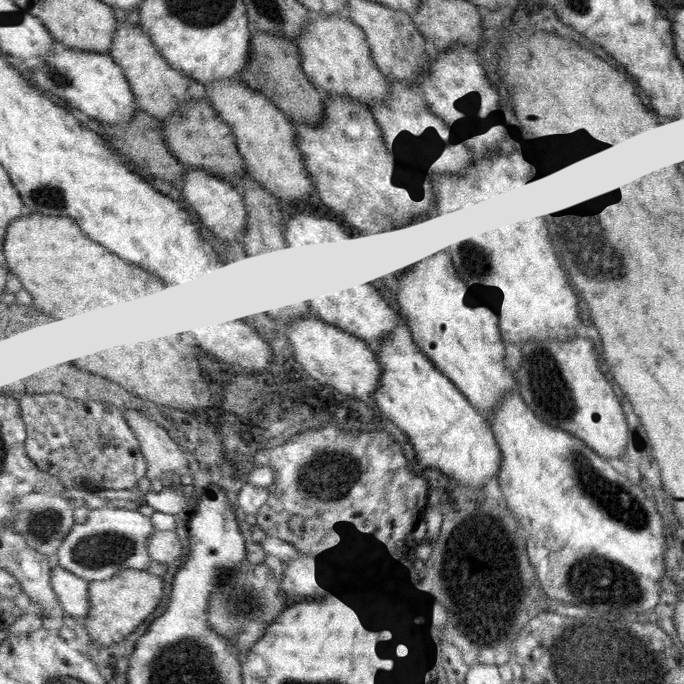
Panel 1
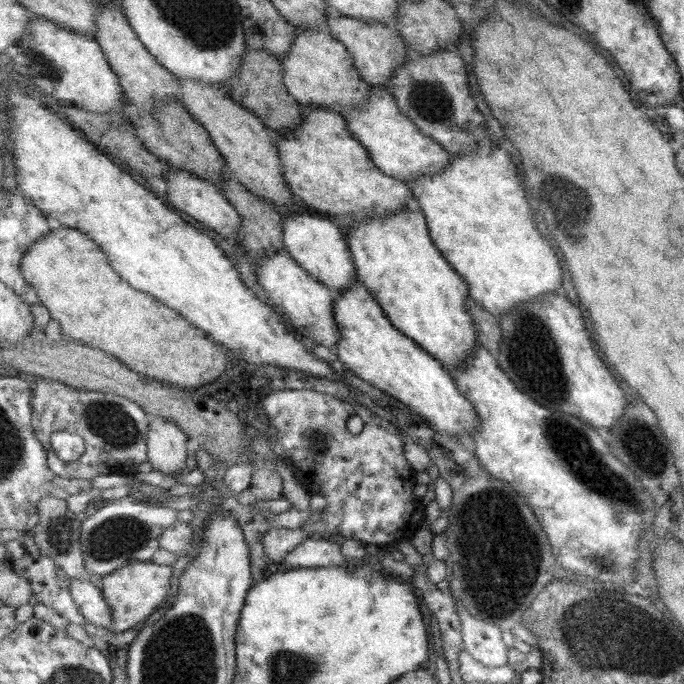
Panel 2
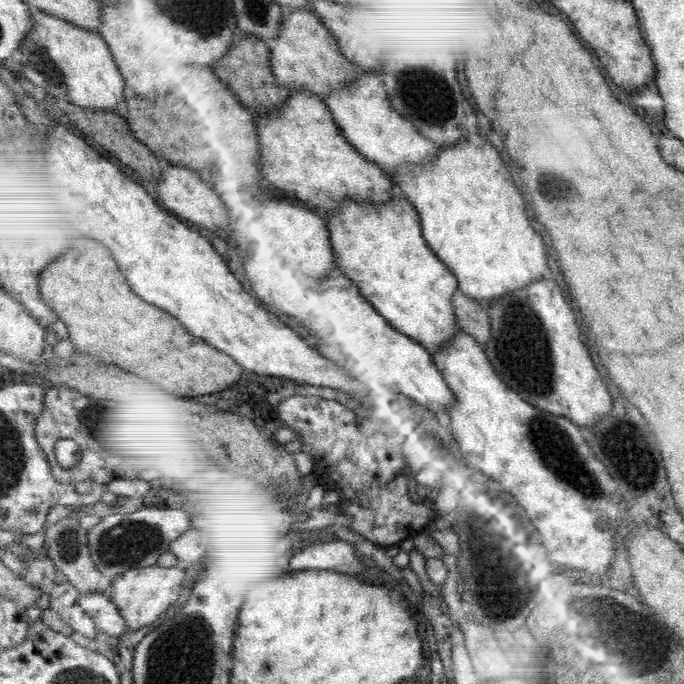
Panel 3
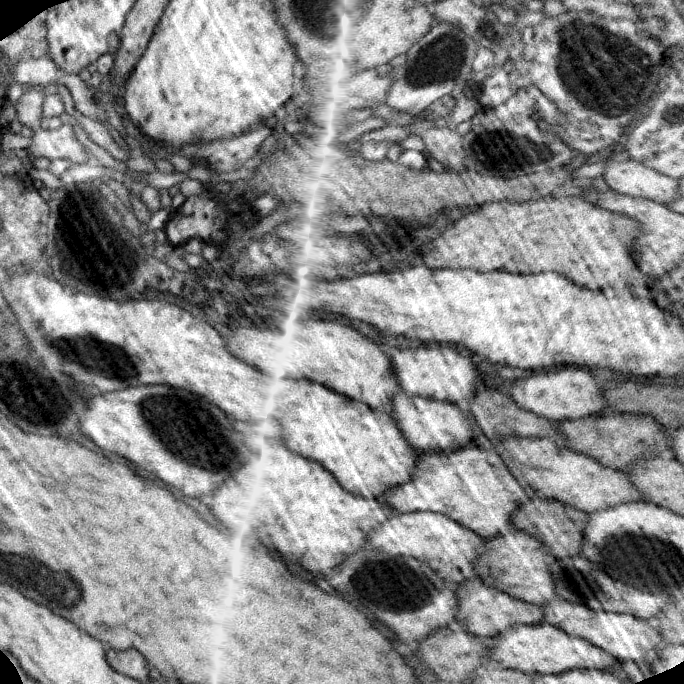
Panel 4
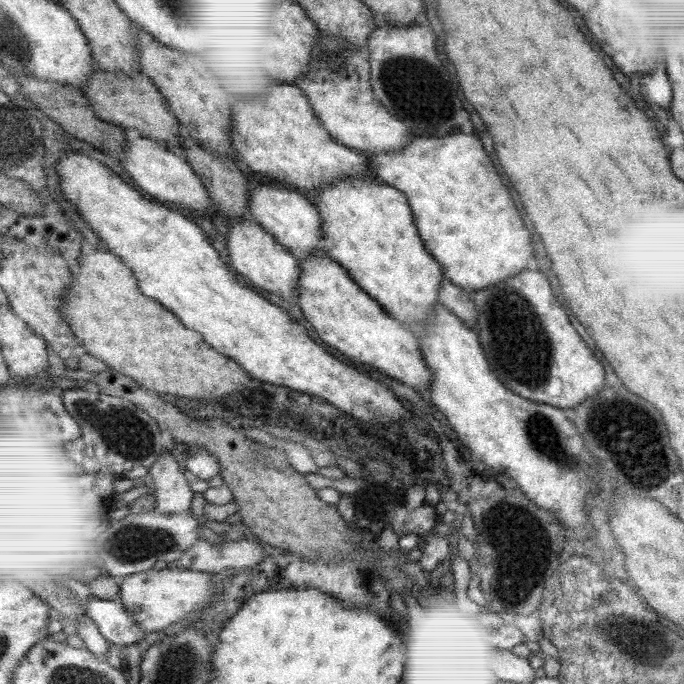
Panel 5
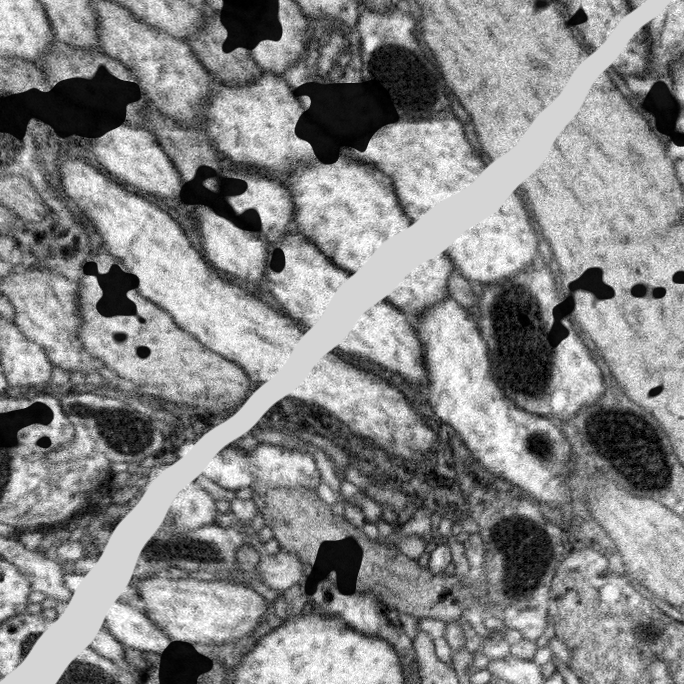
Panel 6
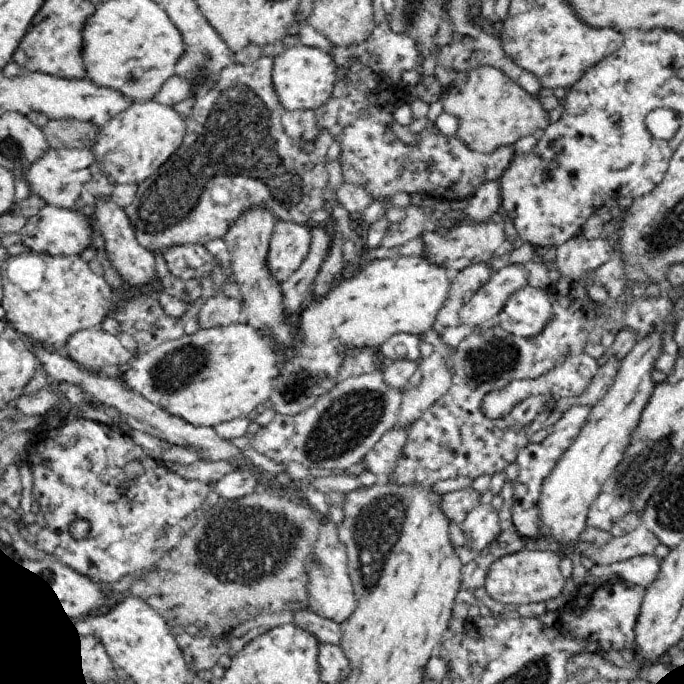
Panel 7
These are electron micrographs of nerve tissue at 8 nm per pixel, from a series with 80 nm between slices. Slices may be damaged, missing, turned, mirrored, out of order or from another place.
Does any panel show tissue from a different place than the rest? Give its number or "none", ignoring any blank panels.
7

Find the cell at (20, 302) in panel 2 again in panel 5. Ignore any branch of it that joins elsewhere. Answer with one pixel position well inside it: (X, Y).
(27, 354)

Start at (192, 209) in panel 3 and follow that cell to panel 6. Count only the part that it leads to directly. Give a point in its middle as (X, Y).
(134, 155)

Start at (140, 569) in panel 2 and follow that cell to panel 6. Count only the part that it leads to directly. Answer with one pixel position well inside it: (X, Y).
(190, 610)

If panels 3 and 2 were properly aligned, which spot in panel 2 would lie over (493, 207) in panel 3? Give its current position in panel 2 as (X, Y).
(495, 210)

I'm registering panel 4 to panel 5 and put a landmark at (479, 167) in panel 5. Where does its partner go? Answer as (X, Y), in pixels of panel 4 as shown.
(305, 548)

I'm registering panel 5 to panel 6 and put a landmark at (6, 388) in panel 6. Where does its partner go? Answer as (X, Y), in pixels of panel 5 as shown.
(12, 385)

